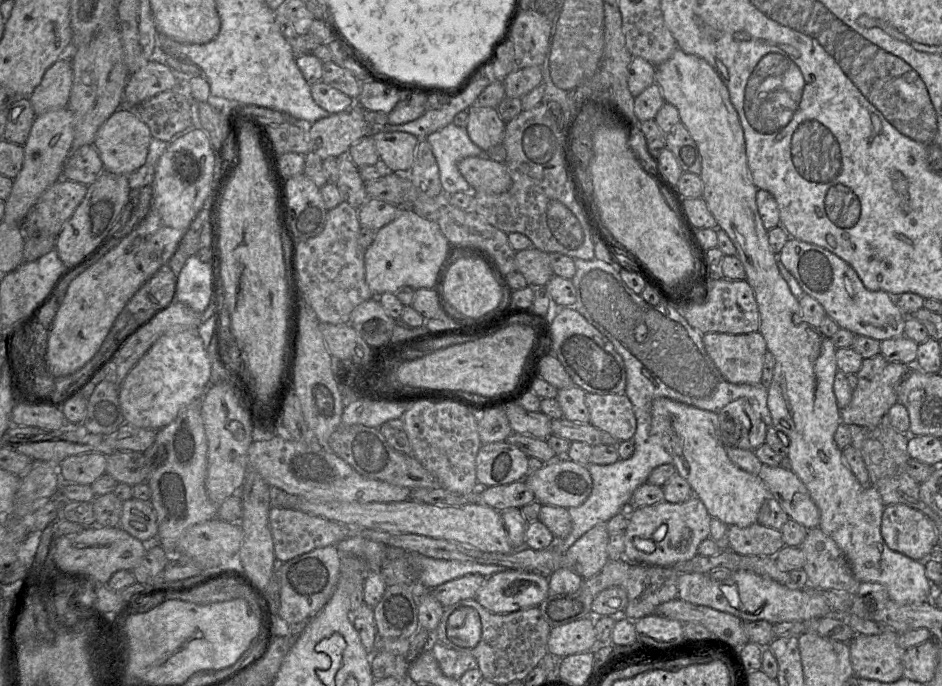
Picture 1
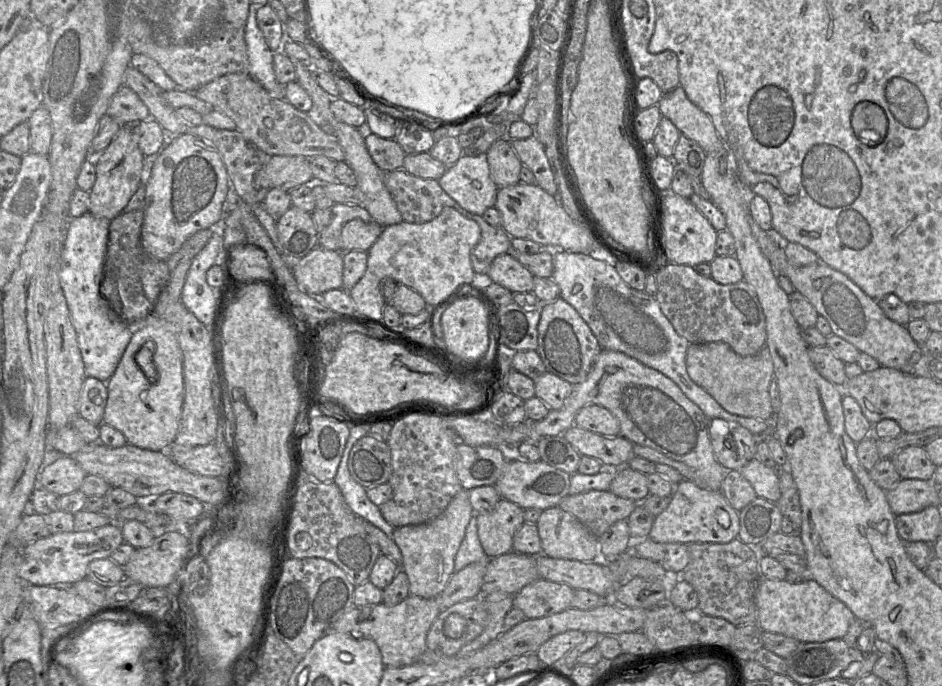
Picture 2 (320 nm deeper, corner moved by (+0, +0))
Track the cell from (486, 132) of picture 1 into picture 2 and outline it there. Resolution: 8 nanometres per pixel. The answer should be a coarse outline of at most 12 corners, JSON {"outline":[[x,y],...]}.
{"outline":[[505,137],[486,152],[498,189],[520,181],[522,163]]}

